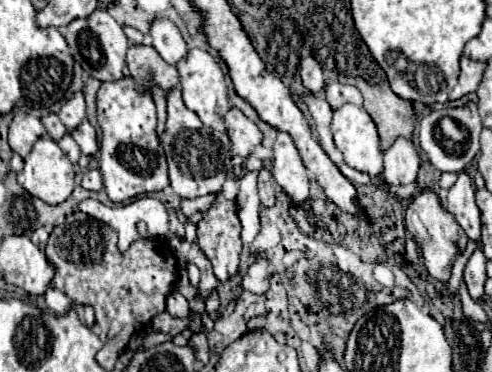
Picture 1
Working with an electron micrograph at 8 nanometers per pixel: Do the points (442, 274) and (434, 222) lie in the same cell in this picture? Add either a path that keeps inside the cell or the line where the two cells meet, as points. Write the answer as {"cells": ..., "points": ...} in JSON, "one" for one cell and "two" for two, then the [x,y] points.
{"cells":"one","points":[[439,249]]}

